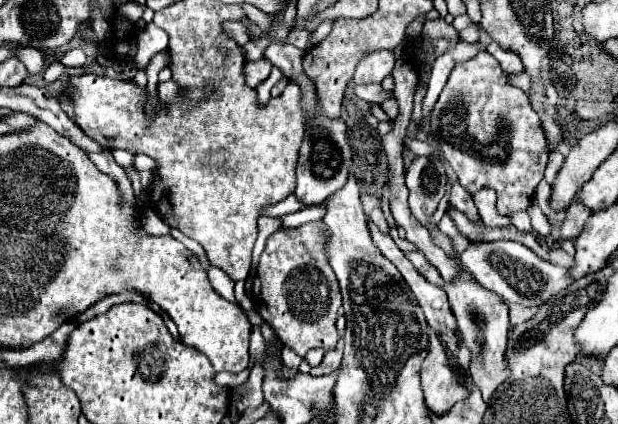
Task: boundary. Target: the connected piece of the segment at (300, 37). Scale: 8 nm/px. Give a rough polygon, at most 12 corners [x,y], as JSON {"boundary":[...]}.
{"boundary":[[294,29],[286,41],[299,49],[306,47],[312,33]]}

